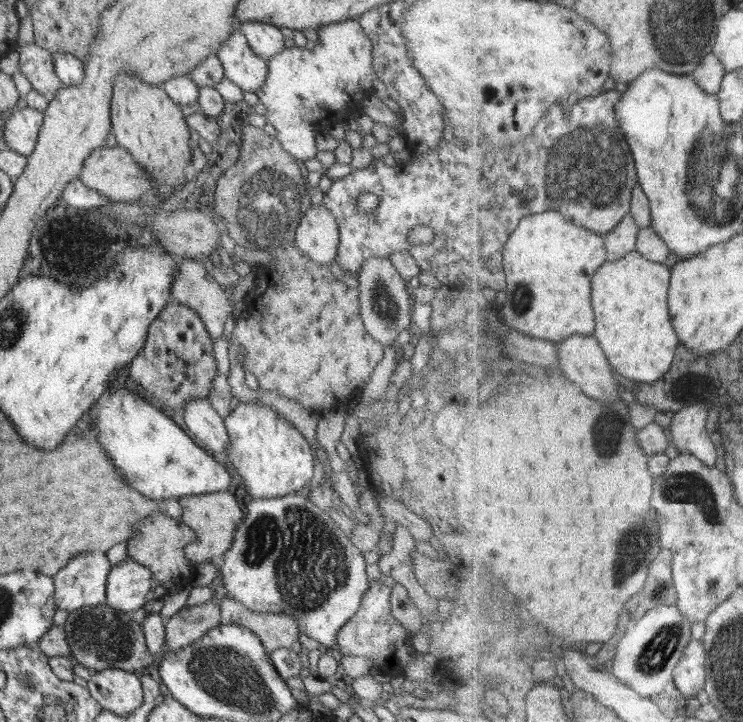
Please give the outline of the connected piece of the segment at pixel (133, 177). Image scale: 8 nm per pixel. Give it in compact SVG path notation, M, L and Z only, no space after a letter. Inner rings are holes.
M104 146L94 149L86 157L78 179L88 188L106 196L111 202L121 203L138 200L151 195L154 190L154 184L149 180L149 173L139 166L128 150L122 146Z

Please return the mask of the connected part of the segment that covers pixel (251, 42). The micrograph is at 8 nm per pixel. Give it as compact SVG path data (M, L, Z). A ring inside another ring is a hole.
M244 22L239 30L249 48L264 61L270 61L285 48L285 37L279 28L262 22Z

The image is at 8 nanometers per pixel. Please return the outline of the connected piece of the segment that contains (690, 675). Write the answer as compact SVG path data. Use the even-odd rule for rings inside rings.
M704 639L692 641L676 670L677 685L685 696L698 696L700 690L707 690L707 661L708 650Z

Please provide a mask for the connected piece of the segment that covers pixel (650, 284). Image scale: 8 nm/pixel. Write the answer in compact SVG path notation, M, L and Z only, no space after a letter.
M639 250L628 254L622 260L609 260L600 269L600 274L596 274L594 277L594 302L596 302L595 308L599 316L598 320L600 320L595 335L607 350L613 366L630 379L656 382L656 380L664 378L669 370L672 370L679 356L683 338L676 328L670 306L673 278L674 267L646 258Z

